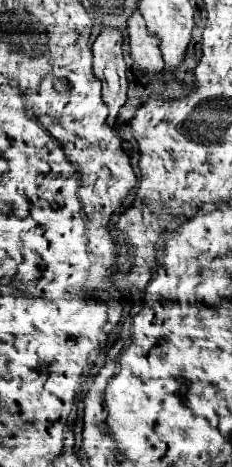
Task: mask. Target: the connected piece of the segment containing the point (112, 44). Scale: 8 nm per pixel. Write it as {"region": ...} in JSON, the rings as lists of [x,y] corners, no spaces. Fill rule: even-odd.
{"region":[[[105,27],[93,43],[93,71],[103,83],[103,99],[109,107],[109,125],[115,125],[119,107],[125,103],[127,75],[123,59],[123,35],[119,29]]]}

